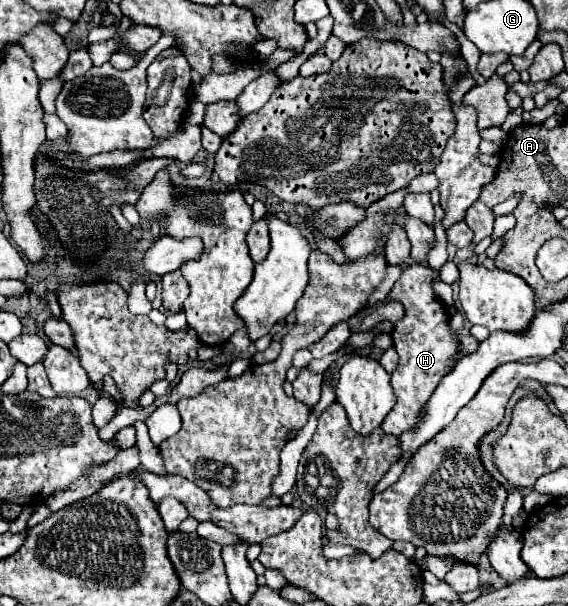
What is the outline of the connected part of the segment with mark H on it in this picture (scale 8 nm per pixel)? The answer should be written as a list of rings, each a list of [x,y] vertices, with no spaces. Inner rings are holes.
[[[411,263],[403,269],[399,281],[395,281],[389,297],[403,303],[405,317],[395,323],[393,347],[399,353],[399,367],[391,373],[391,387],[395,391],[397,403],[383,421],[381,429],[393,435],[399,435],[405,431],[405,427],[413,427],[419,419],[423,403],[431,397],[431,391],[435,389],[435,383],[451,369],[449,359],[457,353],[461,347],[465,353],[475,351],[479,341],[475,341],[467,329],[461,329],[459,333],[453,333],[449,329],[449,317],[447,309],[435,299],[435,293],[431,289],[431,281],[437,277],[437,273],[429,265]],[[461,343],[461,345],[459,345]]]

